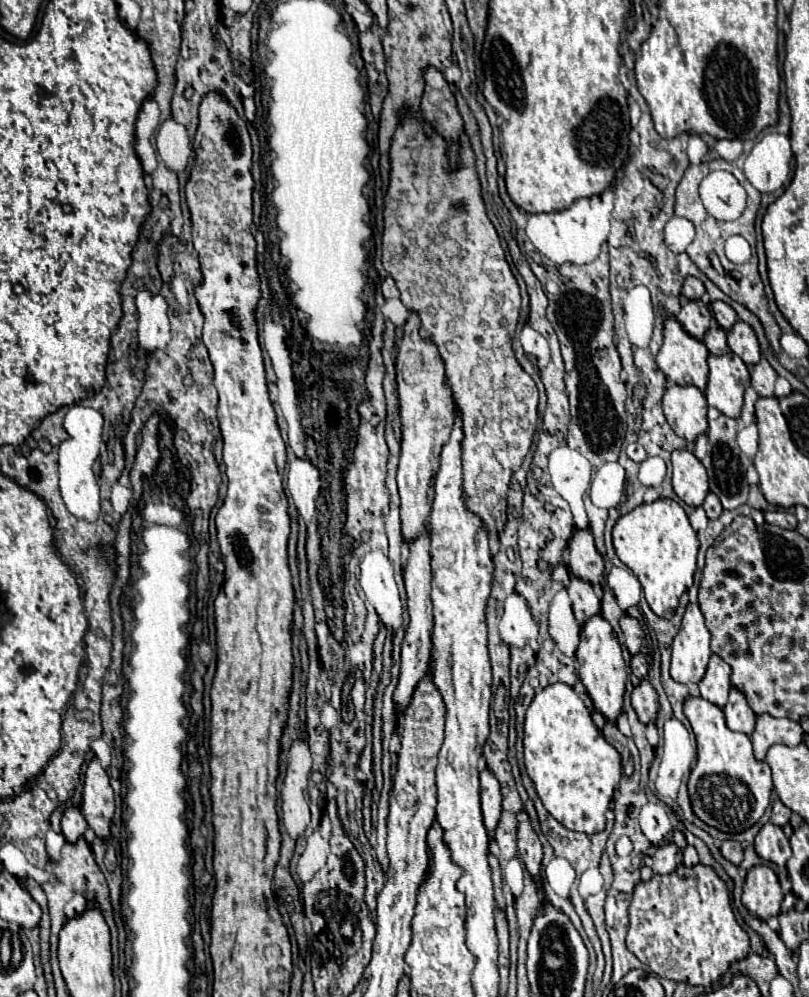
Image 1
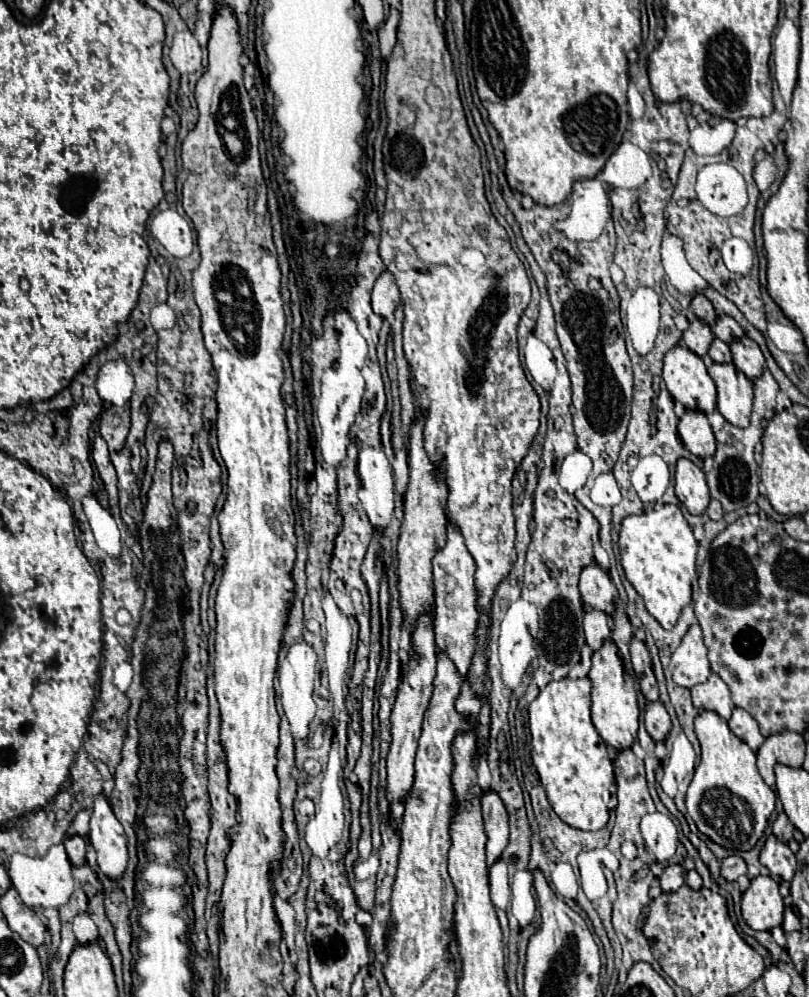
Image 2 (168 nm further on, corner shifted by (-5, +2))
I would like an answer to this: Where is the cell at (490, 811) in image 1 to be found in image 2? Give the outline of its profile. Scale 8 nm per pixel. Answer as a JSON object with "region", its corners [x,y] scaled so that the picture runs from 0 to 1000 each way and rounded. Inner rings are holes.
{"region":[[[604,791],[595,799],[597,825],[602,834],[602,868],[614,864],[629,844],[629,819],[614,793]]]}

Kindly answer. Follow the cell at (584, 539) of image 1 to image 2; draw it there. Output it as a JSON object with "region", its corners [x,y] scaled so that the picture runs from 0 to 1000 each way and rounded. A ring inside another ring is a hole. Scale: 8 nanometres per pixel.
{"region":[[[728,565],[718,573],[716,593],[726,607],[735,607],[735,611],[745,611],[748,615],[758,615],[760,605],[765,603],[765,595],[753,575],[748,575],[738,565]]]}

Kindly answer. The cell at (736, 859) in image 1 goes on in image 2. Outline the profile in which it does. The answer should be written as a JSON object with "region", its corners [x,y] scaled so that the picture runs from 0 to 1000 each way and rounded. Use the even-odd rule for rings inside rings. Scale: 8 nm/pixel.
{"region":[[[901,858],[891,864],[891,872],[894,872],[894,880],[901,884],[909,884],[916,876],[923,876],[921,864],[916,858]]]}

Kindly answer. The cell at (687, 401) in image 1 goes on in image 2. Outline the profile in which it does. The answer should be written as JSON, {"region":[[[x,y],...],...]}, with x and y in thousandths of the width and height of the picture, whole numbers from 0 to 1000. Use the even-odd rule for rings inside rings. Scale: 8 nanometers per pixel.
{"region":[[[847,410],[844,418],[837,424],[839,438],[844,446],[862,458],[871,460],[884,454],[884,438],[876,426],[876,420],[864,410]]]}

